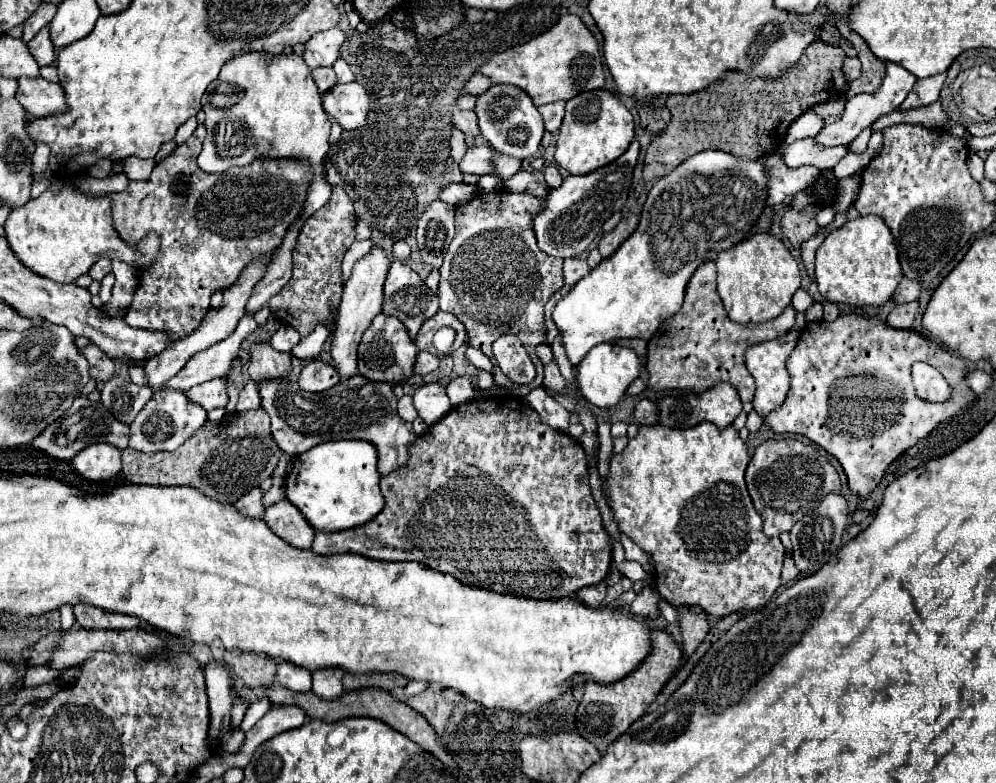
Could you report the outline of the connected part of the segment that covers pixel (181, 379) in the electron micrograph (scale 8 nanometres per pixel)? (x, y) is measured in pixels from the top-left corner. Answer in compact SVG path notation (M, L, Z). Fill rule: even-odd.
M245 314L240 319L236 331L230 337L226 337L224 341L220 341L220 343L216 343L216 345L212 345L200 353L196 353L184 365L184 369L180 369L180 373L176 377L172 377L172 381L168 381L168 385L164 385L164 389L176 389L176 391L186 393L194 385L206 383L206 381L216 379L216 377L226 377L232 361L238 355L238 349L240 349L244 337L250 335L257 327L254 315Z

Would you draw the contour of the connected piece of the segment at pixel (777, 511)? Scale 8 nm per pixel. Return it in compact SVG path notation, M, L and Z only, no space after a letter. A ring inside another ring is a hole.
M772 439L756 447L746 469L748 493L764 521L764 535L774 537L790 531L796 521L820 505L828 493L840 493L840 477L820 451L798 439Z

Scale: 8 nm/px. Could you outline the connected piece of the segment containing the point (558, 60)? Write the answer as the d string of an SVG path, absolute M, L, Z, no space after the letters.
M564 15L550 31L524 45L516 45L502 53L490 57L476 73L488 77L496 83L510 83L524 89L536 107L552 103L552 101L568 101L582 91L602 89L604 87L604 67L598 49L596 37L586 29L580 17Z

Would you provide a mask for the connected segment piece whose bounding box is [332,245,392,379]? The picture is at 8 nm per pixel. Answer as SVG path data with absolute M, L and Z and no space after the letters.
M374 245L368 255L364 255L362 259L358 259L354 263L352 275L346 281L340 313L338 313L338 319L336 319L334 341L332 341L332 357L334 357L336 369L338 369L342 379L348 379L348 377L356 375L356 349L358 349L358 343L362 339L362 333L370 327L372 319L382 311L384 281L386 281L390 263L392 263L392 259L388 257L388 253L382 247Z

